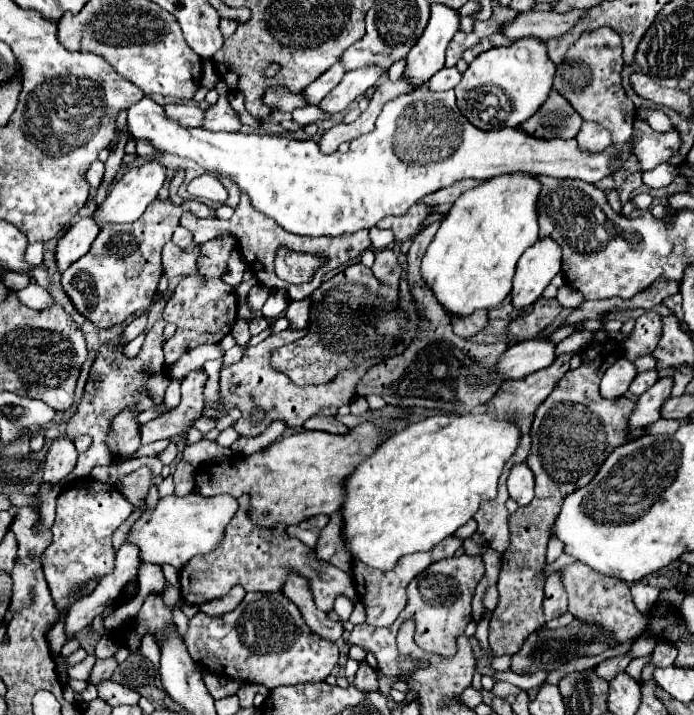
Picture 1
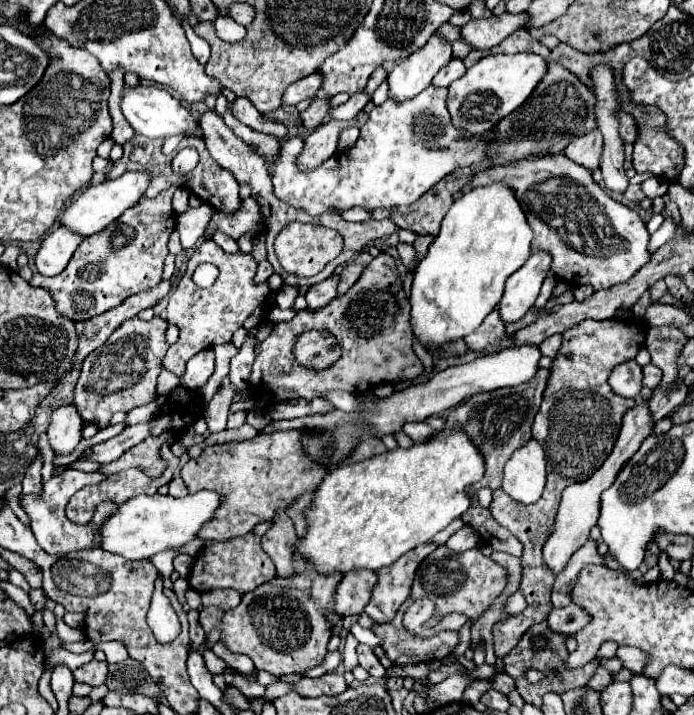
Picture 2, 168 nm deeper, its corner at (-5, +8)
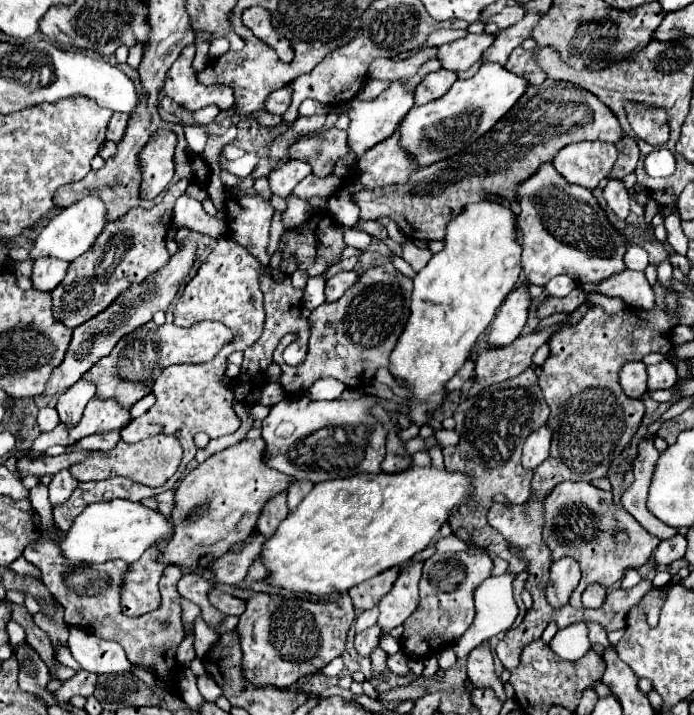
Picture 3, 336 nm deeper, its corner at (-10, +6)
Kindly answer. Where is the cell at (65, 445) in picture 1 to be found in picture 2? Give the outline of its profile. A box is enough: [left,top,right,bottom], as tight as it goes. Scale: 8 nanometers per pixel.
[48,403,82,455]

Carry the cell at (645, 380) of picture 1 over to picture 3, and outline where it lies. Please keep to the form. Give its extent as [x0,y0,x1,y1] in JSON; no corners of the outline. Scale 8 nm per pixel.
[647,361,677,391]

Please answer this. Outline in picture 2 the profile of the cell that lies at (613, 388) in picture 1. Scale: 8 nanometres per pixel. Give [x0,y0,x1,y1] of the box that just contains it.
[610,361,642,397]

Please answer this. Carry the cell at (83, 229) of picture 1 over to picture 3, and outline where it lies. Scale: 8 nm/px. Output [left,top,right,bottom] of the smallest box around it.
[33,257,67,291]

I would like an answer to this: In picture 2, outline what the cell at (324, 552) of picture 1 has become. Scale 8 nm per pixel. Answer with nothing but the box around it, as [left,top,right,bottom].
[200,565,342,675]

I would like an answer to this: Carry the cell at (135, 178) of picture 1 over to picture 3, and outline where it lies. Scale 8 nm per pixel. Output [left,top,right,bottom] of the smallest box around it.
[31,197,107,261]

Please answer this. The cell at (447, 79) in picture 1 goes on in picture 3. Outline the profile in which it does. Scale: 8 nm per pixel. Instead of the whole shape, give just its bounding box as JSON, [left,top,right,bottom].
[415,69,457,105]

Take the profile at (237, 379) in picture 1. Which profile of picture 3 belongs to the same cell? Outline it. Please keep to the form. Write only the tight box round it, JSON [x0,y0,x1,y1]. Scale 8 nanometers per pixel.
[273,263,411,391]

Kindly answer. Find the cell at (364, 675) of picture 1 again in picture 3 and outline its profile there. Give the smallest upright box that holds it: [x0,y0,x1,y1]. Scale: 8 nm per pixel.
[355,625,381,657]

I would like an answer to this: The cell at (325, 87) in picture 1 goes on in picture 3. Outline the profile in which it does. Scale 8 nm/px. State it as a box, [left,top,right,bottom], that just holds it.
[265,85,291,115]

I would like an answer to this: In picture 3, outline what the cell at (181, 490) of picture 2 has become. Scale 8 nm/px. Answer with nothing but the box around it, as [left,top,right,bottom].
[157,489,175,517]

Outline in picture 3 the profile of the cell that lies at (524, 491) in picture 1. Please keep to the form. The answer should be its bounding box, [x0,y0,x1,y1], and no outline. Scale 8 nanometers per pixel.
[521,427,551,471]

